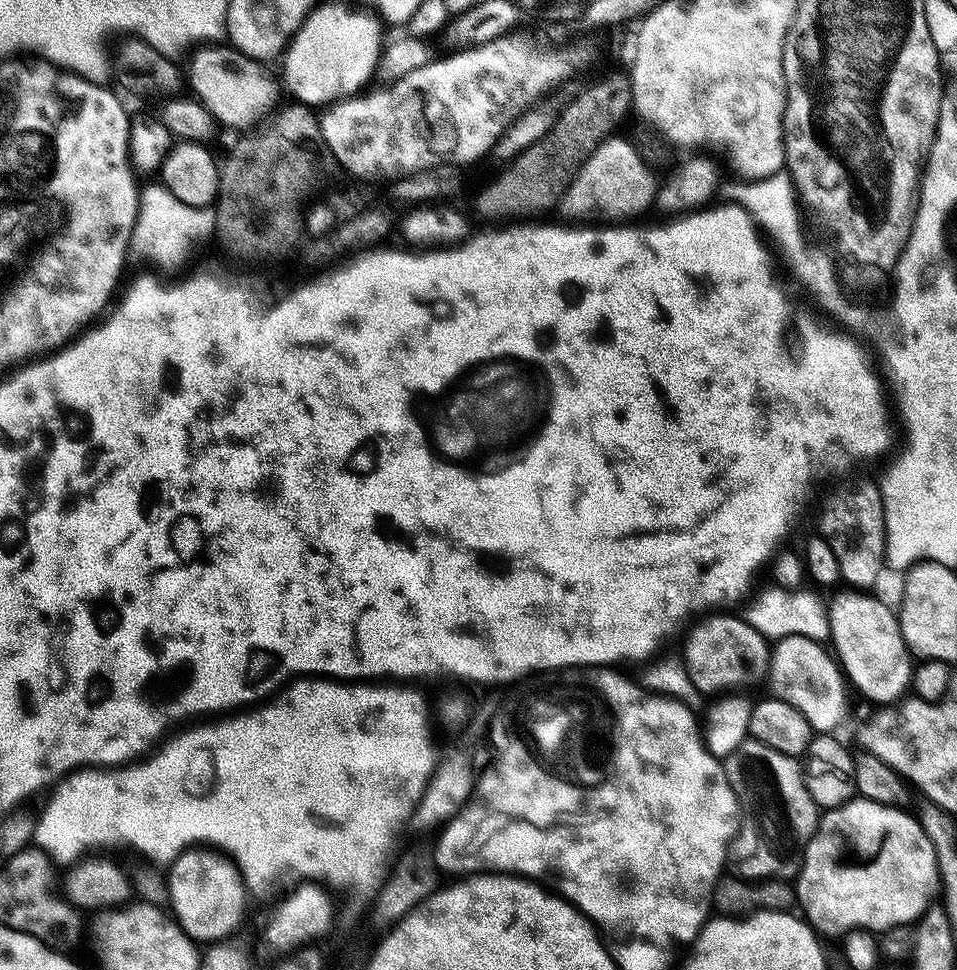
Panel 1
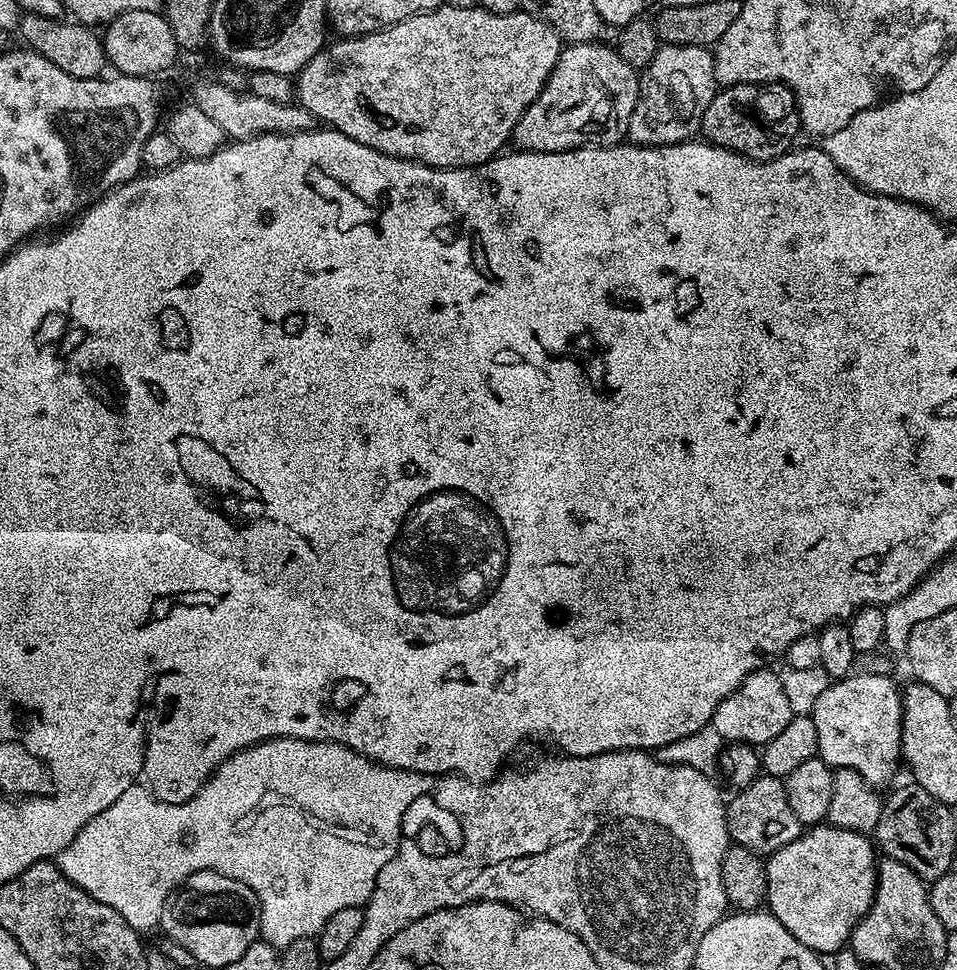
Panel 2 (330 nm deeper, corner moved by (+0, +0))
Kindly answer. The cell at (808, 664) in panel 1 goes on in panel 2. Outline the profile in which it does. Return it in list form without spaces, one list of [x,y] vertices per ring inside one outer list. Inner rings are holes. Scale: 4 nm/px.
[[[857,671],[842,680],[829,683],[819,695],[811,713],[814,730],[818,730],[818,756],[826,761],[829,768],[849,768],[873,786],[891,785],[892,775],[896,772],[896,763],[901,763],[900,739],[902,738],[902,714],[904,713],[904,698],[901,685],[895,684],[892,676],[868,674]]]

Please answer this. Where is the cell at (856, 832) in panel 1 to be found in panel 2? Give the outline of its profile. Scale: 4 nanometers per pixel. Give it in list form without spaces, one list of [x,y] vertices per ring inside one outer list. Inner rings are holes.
[[[827,822],[809,827],[801,831],[794,842],[782,846],[767,857],[767,911],[778,922],[782,922],[782,926],[786,926],[786,930],[790,930],[790,934],[794,934],[794,938],[798,938],[798,942],[802,942],[802,946],[810,951],[817,954],[836,952],[843,944],[845,947],[851,941],[856,923],[867,914],[874,902],[877,867],[877,849],[865,833],[842,830]]]

